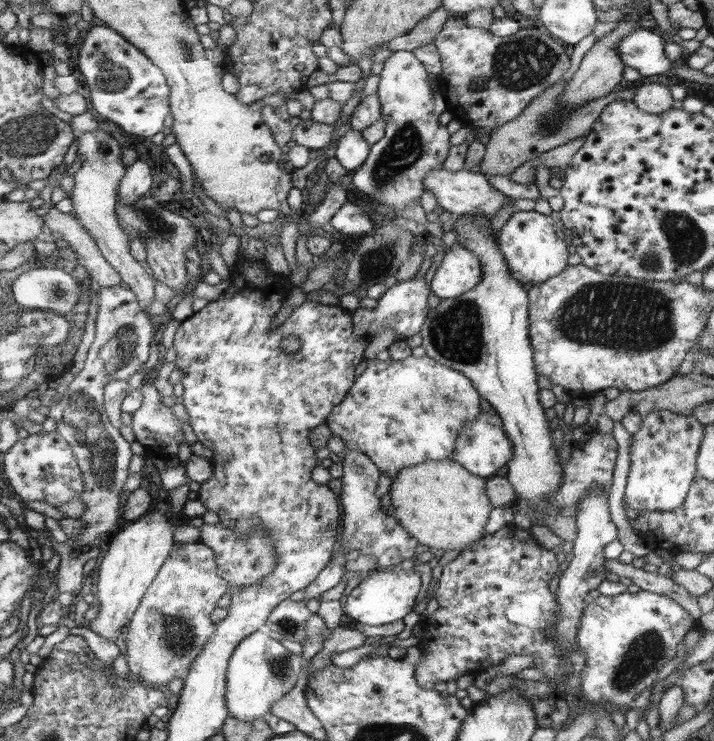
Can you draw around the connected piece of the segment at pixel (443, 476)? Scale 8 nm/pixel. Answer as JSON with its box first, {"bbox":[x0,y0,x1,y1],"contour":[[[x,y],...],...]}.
{"bbox":[389,458,492,551],"contour":[[[452,458],[425,460],[403,468],[394,478],[389,490],[396,511],[394,516],[403,528],[420,542],[423,549],[437,551],[464,551],[484,538],[484,528],[492,512],[487,492],[487,478],[476,476]]]}

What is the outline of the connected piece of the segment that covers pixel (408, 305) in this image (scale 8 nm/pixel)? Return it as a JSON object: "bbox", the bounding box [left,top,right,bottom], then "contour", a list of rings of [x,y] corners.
{"bbox":[351,275,431,340],"contour":[[[414,275],[410,280],[397,282],[384,292],[380,300],[377,300],[375,308],[358,307],[352,312],[351,316],[354,317],[354,319],[352,319],[352,324],[354,324],[354,336],[362,339],[372,339],[374,335],[376,335],[381,328],[385,328],[385,326],[391,328],[396,337],[402,335],[404,337],[403,340],[414,336],[414,334],[418,334],[423,328],[423,324],[428,315],[428,296],[430,296],[430,289],[431,285],[426,283],[424,276]]]}

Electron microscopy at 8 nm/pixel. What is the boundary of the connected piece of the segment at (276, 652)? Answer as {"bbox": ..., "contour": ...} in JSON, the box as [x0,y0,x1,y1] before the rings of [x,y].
{"bbox":[227,630,302,722],"contour":[[[262,630],[247,636],[234,654],[227,668],[228,712],[242,722],[251,722],[257,718],[266,718],[271,714],[273,704],[283,698],[288,691],[296,688],[298,676],[302,672],[302,658],[292,654],[278,640],[262,634]]]}

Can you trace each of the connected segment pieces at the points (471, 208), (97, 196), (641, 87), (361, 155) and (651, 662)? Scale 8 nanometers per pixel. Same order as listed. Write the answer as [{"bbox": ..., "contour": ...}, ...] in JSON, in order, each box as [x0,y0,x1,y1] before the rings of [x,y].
[{"bbox":[424,168,514,219],"contour":[[[435,168],[431,174],[425,176],[424,184],[426,184],[426,190],[435,196],[438,206],[444,211],[451,212],[453,215],[485,216],[492,219],[508,201],[514,202],[514,200],[500,190],[496,190],[488,181],[489,178],[484,173],[466,168],[455,172],[445,168]]]},{"bbox":[70,128,155,310],"contour":[[[99,128],[96,131],[84,132],[76,139],[78,141],[77,154],[82,155],[84,161],[80,169],[73,174],[75,182],[70,200],[72,200],[74,211],[81,220],[80,224],[90,230],[104,258],[119,272],[121,282],[128,284],[128,288],[136,295],[136,300],[144,310],[145,306],[154,300],[155,278],[150,268],[144,268],[131,255],[129,236],[122,230],[115,215],[120,179],[127,167],[120,158],[123,147],[111,134]]]},{"bbox":[633,79,675,115],"contour":[[[647,79],[635,85],[633,102],[643,112],[660,115],[671,110],[675,101],[668,86]]]},{"bbox":[331,130,371,170],"contour":[[[348,130],[344,136],[334,145],[331,155],[347,170],[360,168],[368,158],[371,146],[360,131]]]},{"bbox":[577,592,694,708],"contour":[[[626,592],[618,597],[603,596],[596,598],[583,608],[583,616],[578,625],[577,645],[585,660],[582,672],[580,692],[586,700],[594,704],[612,706],[612,708],[630,708],[640,692],[650,688],[658,678],[658,670],[676,656],[676,646],[684,634],[694,626],[690,613],[682,609],[672,598],[652,592]]]}]

